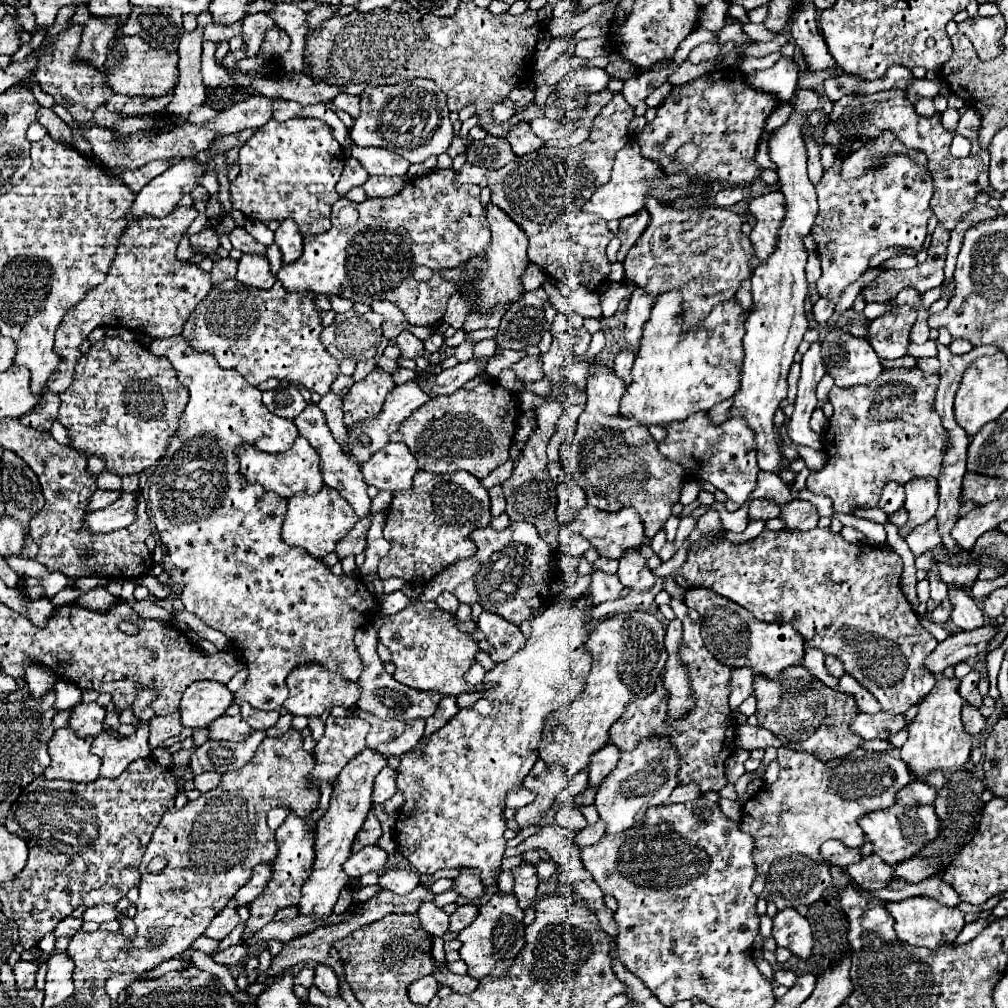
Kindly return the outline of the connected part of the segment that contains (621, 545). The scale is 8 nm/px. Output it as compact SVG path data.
M586 506L576 514L572 532L584 536L606 558L620 558L624 550L640 546L644 538L644 526L632 508L604 512Z

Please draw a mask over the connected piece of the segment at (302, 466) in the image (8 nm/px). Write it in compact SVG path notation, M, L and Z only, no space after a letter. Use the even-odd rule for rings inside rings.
M298 436L292 450L284 454L268 454L260 452L254 446L242 446L238 448L238 458L240 458L240 470L246 480L256 482L266 488L266 492L274 492L282 498L290 498L294 494L316 494L318 488L322 488L322 476L320 476L320 456L310 444Z

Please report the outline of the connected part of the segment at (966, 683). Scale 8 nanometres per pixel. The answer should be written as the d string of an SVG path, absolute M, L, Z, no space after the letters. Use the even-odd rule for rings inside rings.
M972 670L968 676L964 676L962 680L960 680L960 696L968 702L968 704L972 704L972 706L976 706L976 708L980 708L982 706L982 696L980 696L980 692L978 692L978 682L980 682L980 672L978 670Z

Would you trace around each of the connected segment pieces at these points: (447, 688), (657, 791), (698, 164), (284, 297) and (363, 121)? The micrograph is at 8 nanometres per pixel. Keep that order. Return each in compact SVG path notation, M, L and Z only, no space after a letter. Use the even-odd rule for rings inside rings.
M416 602L394 616L386 616L384 626L378 630L378 640L392 652L392 664L396 666L394 678L398 682L442 696L458 696L468 690L464 674L476 660L478 644L470 634L460 632L454 624L454 616L442 612L436 602Z
M654 736L646 742L642 742L636 750L624 752L610 776L602 780L596 792L596 812L602 822L606 822L606 834L616 836L630 830L636 822L640 822L650 806L664 804L672 790L678 786L676 780L678 772L678 754L674 748L670 748L670 742L666 738Z
M732 68L714 70L714 72L708 72L706 76L694 80L688 86L674 88L670 92L670 96L658 106L656 118L644 126L642 134L638 136L638 144L642 148L642 154L650 160L656 160L664 168L664 172L670 176L684 172L686 176L704 180L706 184L716 186L716 188L722 188L726 184L752 184L762 172L762 168L754 160L758 140L760 140L760 134L764 130L764 122L766 122L768 114L776 106L778 106L778 98L774 94L758 92L758 90L746 86L740 72L736 72ZM684 142L694 142L700 148L700 156L692 166L678 166L674 160L676 148L682 146Z
M226 280L216 284L210 294L194 308L190 318L182 328L182 338L196 350L196 352L210 352L216 356L216 362L222 368L238 370L248 384L260 386L268 378L288 378L296 384L304 384L310 392L318 392L320 396L330 392L332 382L340 376L340 360L334 360L330 352L326 352L324 344L320 342L324 326L320 322L320 312L314 308L314 300L310 296L300 298L300 294L290 294L282 284L274 284L270 290L258 290L252 286L242 286L236 280Z
M406 80L392 86L366 88L362 94L360 116L356 118L350 138L356 146L388 148L408 162L424 162L430 156L440 156L452 142L452 120L446 94L438 92L432 80Z

